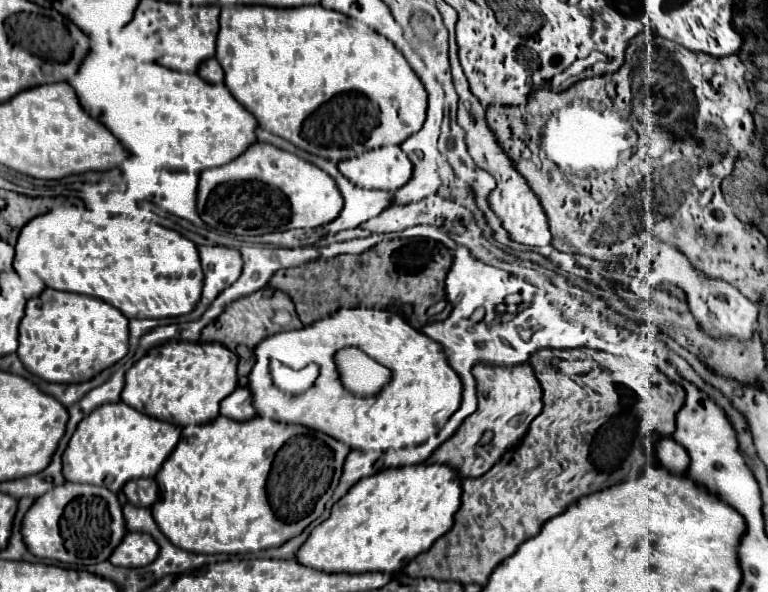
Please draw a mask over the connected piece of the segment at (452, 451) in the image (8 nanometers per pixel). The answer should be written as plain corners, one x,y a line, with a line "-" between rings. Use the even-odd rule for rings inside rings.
529,363
515,367
475,365
473,375
479,397
477,411
469,415
457,433
427,459
429,465
439,463
457,469
461,477
481,477
501,459
505,451
515,447
525,437
529,423
541,413
541,385

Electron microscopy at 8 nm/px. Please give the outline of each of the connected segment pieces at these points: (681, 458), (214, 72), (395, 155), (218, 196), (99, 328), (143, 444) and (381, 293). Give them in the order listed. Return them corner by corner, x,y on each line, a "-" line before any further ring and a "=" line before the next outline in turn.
671,437
669,439
661,439
657,443
655,457
657,457
659,465
663,465
673,475
685,475
685,471
689,467
687,451
679,443
675,443
=
207,59
207,61
203,61
201,67
199,67
199,71
197,71
197,75
199,75
203,81
207,81
207,83
219,83
219,81
223,81
223,69
221,69
221,65
217,63
217,59
=
379,147
357,151
354,158
339,161
339,171
363,189
395,191
411,177
411,161
399,147
=
253,143
231,163
205,169
199,177
199,217
221,235
265,235
333,221
343,197
335,181
315,167
269,143
=
45,289
41,295
29,299
26,304
25,315
19,325
19,346
17,355
25,369
45,381
51,383
83,383
99,375
103,369
111,367
119,359
127,355
127,341
129,341
129,329
127,329
127,317
119,313
119,309
111,307
109,303
103,303
95,297
=
109,403
95,409
79,423
63,453
63,477
71,483
95,483
109,491
121,489
127,481
155,477
163,461
179,441
177,425
147,417
125,403
=
391,239
381,241
379,245
371,247
369,251
361,255
337,255
333,259
317,259
309,265
303,265
299,269
283,269
277,271
271,277
271,285
291,297
295,303
295,311
303,325
311,325
331,313
335,313
341,307
377,307
377,309
389,309
395,301
395,305
407,303
407,321
411,327
421,329
423,325
431,321
443,321
451,313
451,305
443,291
445,275
451,267
451,253
443,243
437,243
433,239

